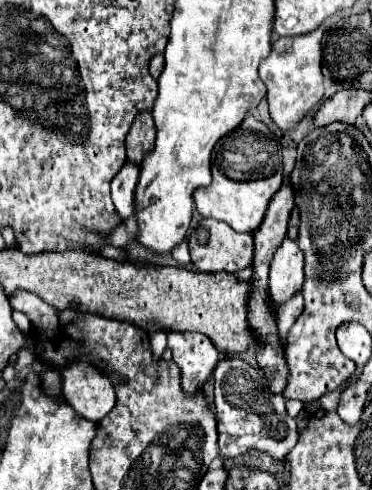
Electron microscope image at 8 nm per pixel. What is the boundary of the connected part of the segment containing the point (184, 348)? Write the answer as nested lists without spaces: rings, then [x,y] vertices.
[[[168,332],[168,348],[182,370],[182,388],[186,392],[192,394],[198,386],[206,384],[218,362],[218,352],[204,334]]]

